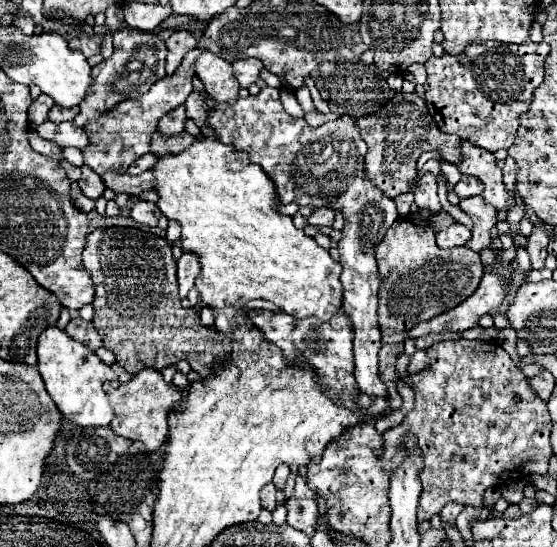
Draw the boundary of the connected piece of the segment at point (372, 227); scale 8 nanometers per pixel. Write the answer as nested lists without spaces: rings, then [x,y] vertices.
[[[264,86],[256,96],[238,98],[222,110],[208,110],[206,122],[216,130],[222,144],[248,152],[250,162],[260,164],[262,170],[274,178],[274,184],[278,184],[278,200],[282,204],[298,202],[300,206],[314,208],[330,206],[344,212],[344,242],[338,242],[338,248],[344,266],[342,308],[354,330],[354,376],[364,394],[386,394],[386,388],[378,378],[378,350],[382,342],[376,308],[378,286],[382,280],[376,266],[376,246],[382,242],[386,230],[398,220],[398,210],[394,202],[376,190],[364,176],[364,156],[368,148],[360,138],[354,120],[350,116],[340,116],[320,128],[310,128],[304,118],[296,120],[284,110],[278,88]]]

